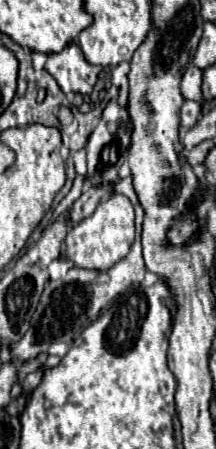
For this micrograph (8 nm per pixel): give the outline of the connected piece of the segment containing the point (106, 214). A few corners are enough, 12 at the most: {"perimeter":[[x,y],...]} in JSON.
{"perimeter":[[122,194],[98,204],[66,236],[78,268],[108,270],[134,242]]}

